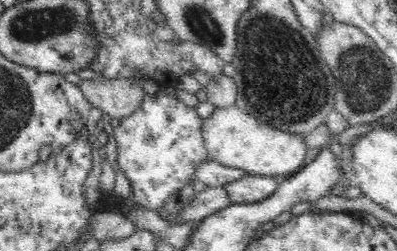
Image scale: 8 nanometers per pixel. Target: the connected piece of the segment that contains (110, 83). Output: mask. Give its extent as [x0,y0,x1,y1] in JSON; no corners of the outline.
[77,77,147,120]

